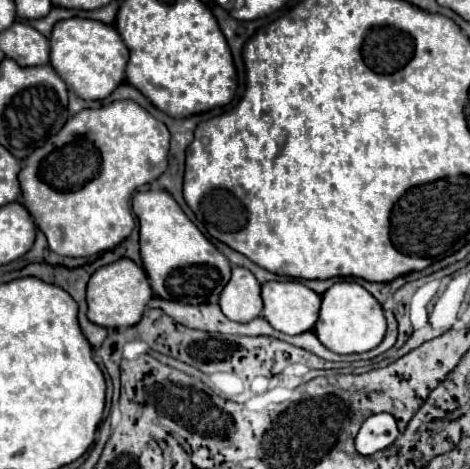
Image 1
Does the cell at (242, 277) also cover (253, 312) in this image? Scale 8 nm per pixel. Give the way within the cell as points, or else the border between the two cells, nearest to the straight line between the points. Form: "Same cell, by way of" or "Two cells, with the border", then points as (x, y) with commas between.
Same cell, by way of (242, 295)

